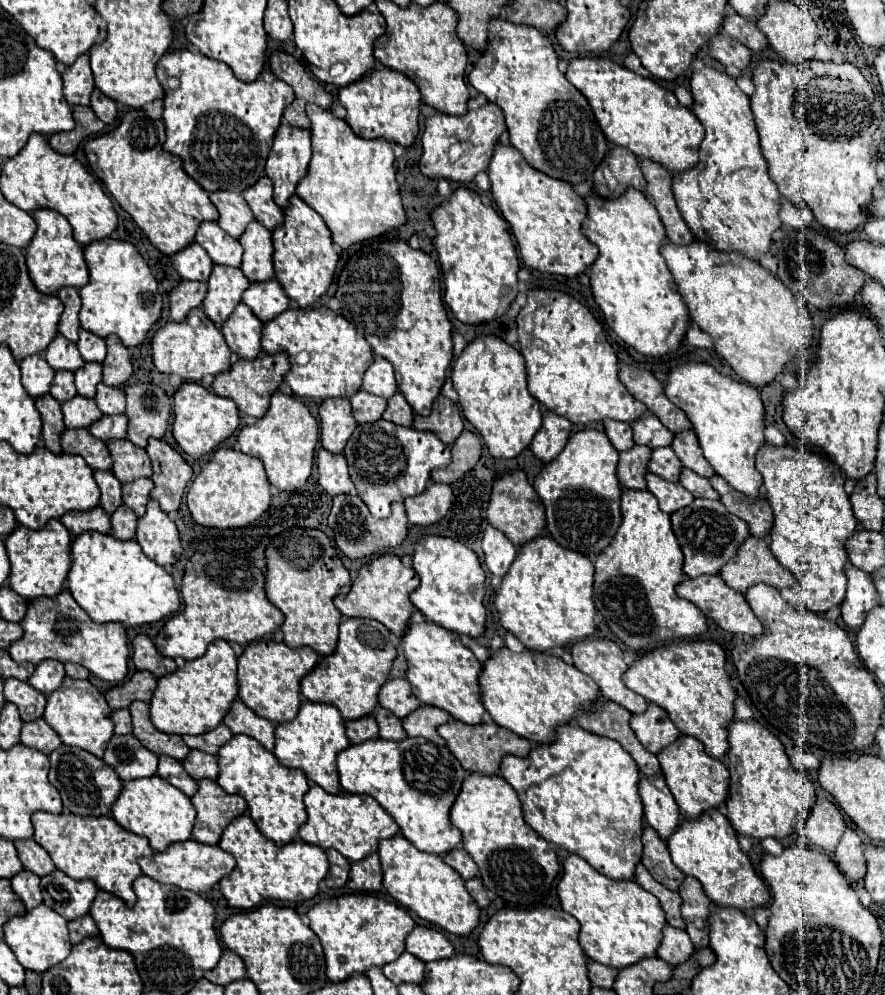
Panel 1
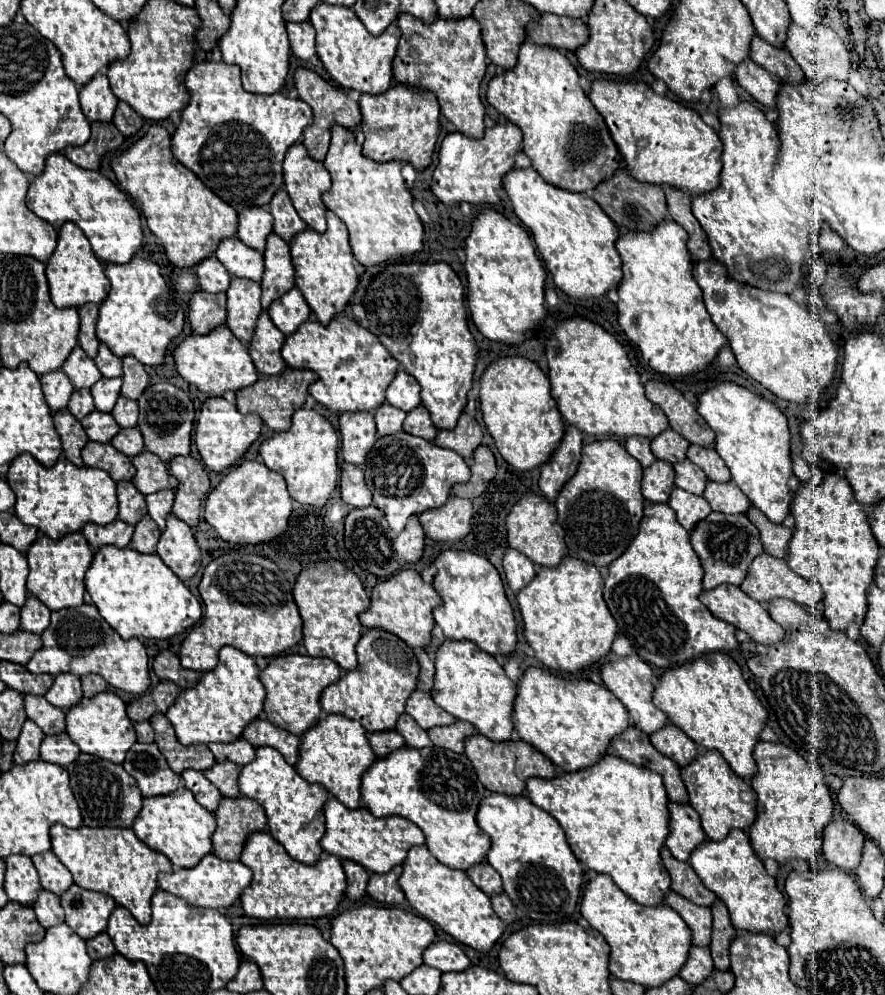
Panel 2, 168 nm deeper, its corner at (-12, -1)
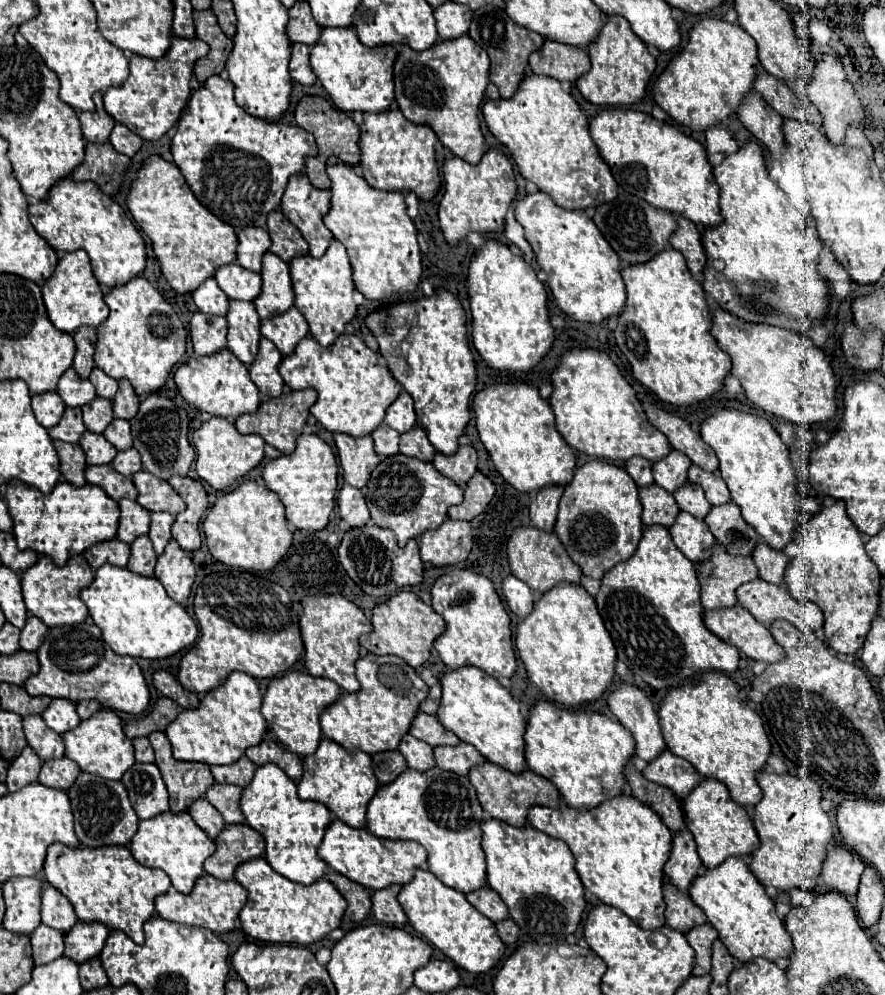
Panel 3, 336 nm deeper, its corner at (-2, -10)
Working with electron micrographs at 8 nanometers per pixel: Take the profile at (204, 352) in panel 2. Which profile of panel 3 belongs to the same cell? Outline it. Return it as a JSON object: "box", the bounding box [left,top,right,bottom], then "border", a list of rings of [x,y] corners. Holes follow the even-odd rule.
{"box":[174,349,260,419],"border":[[[230,349],[218,351],[214,355],[188,359],[176,369],[174,381],[178,385],[180,395],[190,405],[210,415],[236,419],[242,413],[254,413],[260,405],[260,393],[258,393],[258,387],[248,377],[248,367],[238,357],[234,357]]]}

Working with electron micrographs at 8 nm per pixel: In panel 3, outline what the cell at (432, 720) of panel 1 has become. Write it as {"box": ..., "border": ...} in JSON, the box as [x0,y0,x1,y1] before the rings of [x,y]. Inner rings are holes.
{"box":[434,743,484,775],"border":[[[458,743],[458,745],[438,745],[434,747],[434,759],[440,769],[454,771],[458,775],[466,775],[474,763],[484,761],[484,757],[472,747],[470,743]]]}

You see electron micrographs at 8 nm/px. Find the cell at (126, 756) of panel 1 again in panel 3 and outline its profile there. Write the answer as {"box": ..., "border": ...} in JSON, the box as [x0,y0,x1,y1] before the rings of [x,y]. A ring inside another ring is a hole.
{"box":[122,763,168,819],"border":[[[134,763],[122,775],[122,783],[140,819],[150,819],[168,809],[168,791],[154,763]]]}

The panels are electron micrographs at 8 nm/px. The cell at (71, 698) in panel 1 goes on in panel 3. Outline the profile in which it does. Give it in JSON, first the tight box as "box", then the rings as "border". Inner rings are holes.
{"box":[62,709,134,779],"border":[[[100,709],[90,719],[80,721],[78,727],[66,731],[62,737],[66,745],[66,757],[76,761],[78,767],[86,773],[94,773],[104,779],[120,779],[134,763],[132,741],[122,733],[122,721],[112,709]]]}

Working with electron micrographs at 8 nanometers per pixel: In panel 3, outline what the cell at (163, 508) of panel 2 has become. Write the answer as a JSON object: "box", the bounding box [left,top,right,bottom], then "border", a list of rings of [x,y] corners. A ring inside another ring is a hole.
{"box":[148,511,174,555],"border":[[[160,511],[160,513],[150,513],[150,531],[148,537],[154,545],[154,551],[160,555],[166,547],[166,543],[170,541],[170,525],[174,523],[174,515],[168,511]]]}

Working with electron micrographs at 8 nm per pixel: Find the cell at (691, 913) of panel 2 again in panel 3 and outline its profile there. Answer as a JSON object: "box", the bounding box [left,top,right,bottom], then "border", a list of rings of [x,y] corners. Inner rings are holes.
{"box":[684,923,718,975],"border":[[[704,923],[700,927],[692,927],[684,935],[690,947],[696,951],[696,963],[694,963],[692,975],[710,973],[710,947],[712,947],[712,941],[718,937],[718,931],[714,931],[710,923]]]}

